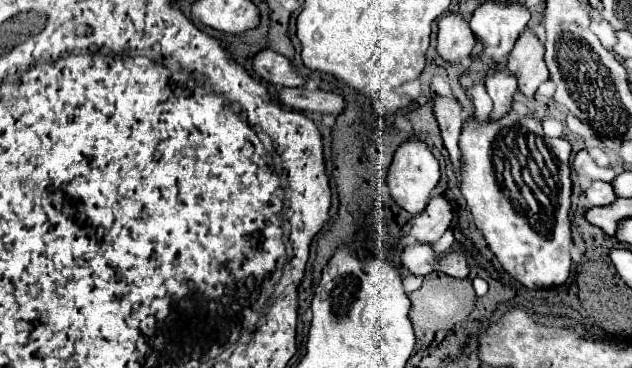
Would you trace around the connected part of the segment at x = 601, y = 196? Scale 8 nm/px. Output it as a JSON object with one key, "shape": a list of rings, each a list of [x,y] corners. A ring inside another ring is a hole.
{"shape":[[[593,181],[587,189],[583,189],[583,195],[591,205],[609,205],[615,199],[613,187],[605,181]]]}

